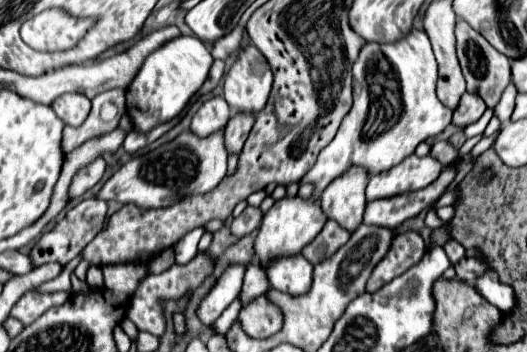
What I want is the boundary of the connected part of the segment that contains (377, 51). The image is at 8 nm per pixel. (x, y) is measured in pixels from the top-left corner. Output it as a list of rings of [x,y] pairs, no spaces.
[[[412,28],[404,38],[390,44],[364,44],[352,66],[352,76],[354,106],[334,140],[320,152],[314,168],[302,178],[302,184],[312,182],[316,186],[312,194],[316,200],[342,170],[350,166],[366,166],[370,174],[390,170],[414,154],[420,142],[438,136],[452,120],[452,110],[436,98],[438,64],[422,30]]]

